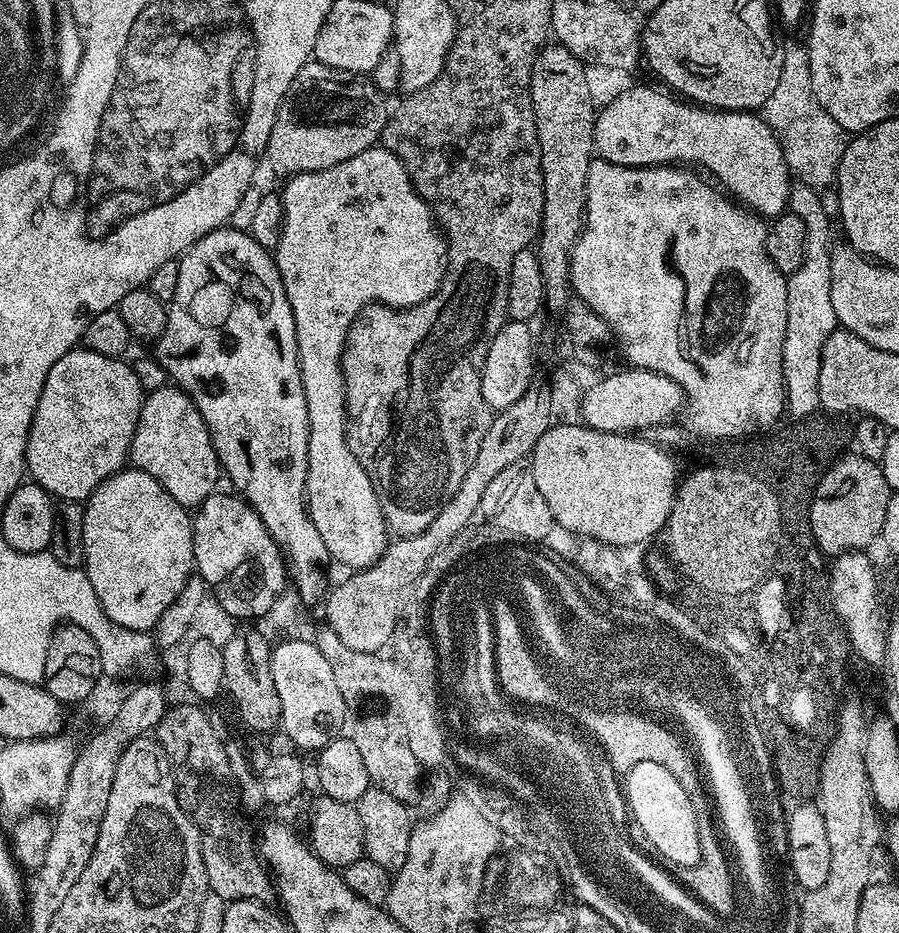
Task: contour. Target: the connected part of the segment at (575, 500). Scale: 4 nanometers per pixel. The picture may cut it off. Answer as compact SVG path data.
M583 422L575 423L553 423L546 434L538 438L538 446L534 446L530 457L532 477L538 482L542 498L546 498L546 506L550 506L553 521L568 532L577 532L577 537L611 544L617 550L625 550L631 544L644 544L659 532L661 535L668 523L678 485L675 458L654 441L643 440L643 435L603 432Z

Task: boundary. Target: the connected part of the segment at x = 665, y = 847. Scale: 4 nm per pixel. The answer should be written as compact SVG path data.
M638 762L623 777L622 787L635 827L637 824L641 834L648 836L651 851L661 861L671 865L676 860L691 862L698 858L698 838L692 836L692 812L684 812L684 796L676 796L676 780L671 780L668 772L654 762Z

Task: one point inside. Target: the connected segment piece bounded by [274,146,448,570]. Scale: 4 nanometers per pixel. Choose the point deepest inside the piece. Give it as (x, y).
(355, 234)

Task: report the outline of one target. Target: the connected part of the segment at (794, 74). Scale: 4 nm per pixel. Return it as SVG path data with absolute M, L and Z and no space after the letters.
M791 45L785 49L778 85L760 109L760 114L779 137L789 169L801 183L819 192L835 183L837 167L850 134L818 102L810 79L809 54L805 47Z

